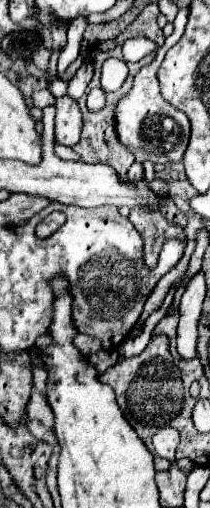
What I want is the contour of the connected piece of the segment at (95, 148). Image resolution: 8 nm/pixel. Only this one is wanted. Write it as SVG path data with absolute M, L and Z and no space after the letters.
M151 52L151 54L147 54L141 62L137 62L137 64L127 64L129 66L129 76L127 76L127 80L125 80L125 84L117 90L117 92L105 92L107 94L107 104L105 104L105 108L101 110L101 112L97 112L97 114L91 114L89 110L87 110L87 106L85 106L85 96L81 96L77 102L79 102L79 108L81 108L81 112L83 112L83 132L81 132L81 140L73 146L73 150L77 152L77 154L81 154L81 158L85 160L85 162L91 162L91 164L107 164L107 166L111 166L111 168L115 168L115 172L119 172L119 176L123 176L123 180L127 180L127 170L131 168L131 164L133 164L133 156L131 156L131 152L119 142L119 138L117 138L117 134L115 134L115 120L113 120L113 110L115 110L115 106L117 106L117 100L121 98L121 96L125 96L129 90L131 90L131 86L133 86L133 76L139 72L139 68L141 66L145 66L145 64L149 64L151 60L155 58L155 54Z

